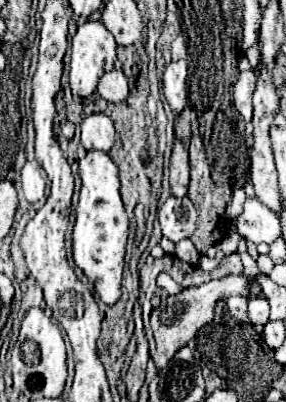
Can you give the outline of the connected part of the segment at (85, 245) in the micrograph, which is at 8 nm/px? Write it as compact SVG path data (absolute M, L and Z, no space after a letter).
M87 152L79 162L81 192L75 210L73 228L73 260L83 270L87 280L93 284L99 298L113 306L121 298L121 274L127 244L129 220L119 196L119 170L105 152Z

